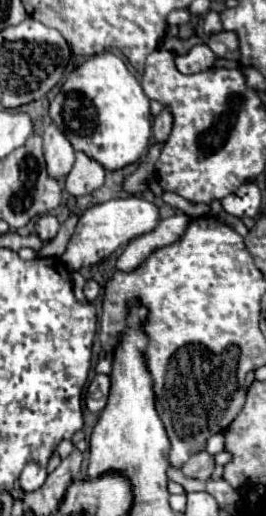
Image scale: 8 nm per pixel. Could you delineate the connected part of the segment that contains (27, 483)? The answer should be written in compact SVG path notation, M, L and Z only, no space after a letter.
M29 462L29 464L23 468L23 472L21 472L19 484L21 484L21 488L23 488L25 492L33 492L33 490L37 490L37 488L43 486L45 478L47 478L47 470L43 470L41 466L37 466L35 462Z

